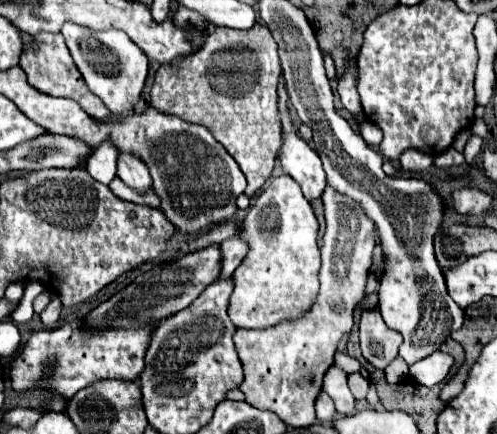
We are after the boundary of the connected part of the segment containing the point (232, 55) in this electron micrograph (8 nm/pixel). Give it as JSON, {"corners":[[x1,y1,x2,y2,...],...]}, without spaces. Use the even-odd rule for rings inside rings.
{"corners":[[255,23,247,31,215,27,195,57,161,65,151,89,151,105,189,123,205,125,231,153,247,177,245,195,253,197,271,177,279,153,281,125,277,117,277,79,281,63,269,29]]}

